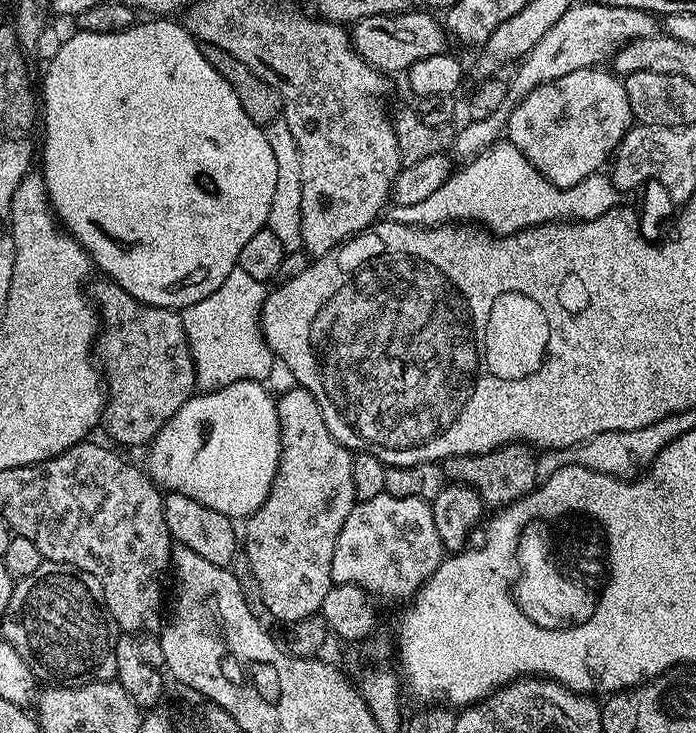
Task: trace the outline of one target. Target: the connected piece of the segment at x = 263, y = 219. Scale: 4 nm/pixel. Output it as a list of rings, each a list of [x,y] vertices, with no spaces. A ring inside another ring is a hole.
[[[148,18],[145,20],[148,20],[145,24],[137,22],[132,27],[114,34],[73,31],[73,36],[69,35],[65,39],[62,50],[58,50],[58,54],[54,54],[54,58],[47,61],[46,68],[48,68],[48,73],[44,76],[44,92],[42,88],[42,124],[44,120],[44,168],[42,167],[42,175],[44,177],[44,185],[48,191],[49,205],[57,221],[62,225],[63,231],[71,236],[73,240],[77,240],[87,250],[93,265],[99,271],[101,268],[104,271],[101,273],[107,279],[112,280],[118,286],[122,286],[122,290],[126,290],[126,294],[138,298],[138,302],[149,304],[155,308],[183,310],[194,303],[202,302],[204,298],[218,290],[222,282],[225,282],[227,275],[238,267],[242,246],[246,246],[246,242],[250,242],[250,238],[254,238],[254,234],[258,234],[258,230],[262,230],[267,225],[268,215],[270,214],[270,202],[274,202],[274,186],[278,186],[278,165],[274,163],[274,153],[270,150],[270,142],[266,142],[264,128],[259,124],[250,122],[250,117],[247,116],[246,110],[242,110],[242,102],[238,102],[238,94],[234,94],[230,82],[226,82],[226,78],[222,78],[222,74],[218,74],[218,70],[214,70],[214,66],[210,66],[210,62],[206,62],[196,37],[191,36],[185,30],[183,23],[176,21],[175,24],[175,19]]]

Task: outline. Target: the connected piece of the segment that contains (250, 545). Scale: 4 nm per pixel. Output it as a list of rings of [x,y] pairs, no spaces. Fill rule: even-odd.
[[[291,386],[285,390],[281,396],[275,397],[276,401],[276,421],[280,427],[280,458],[278,461],[278,474],[272,479],[272,485],[268,491],[268,497],[254,510],[251,516],[247,517],[242,524],[242,556],[248,559],[248,568],[252,571],[252,576],[256,579],[256,588],[260,591],[260,600],[264,603],[264,608],[276,620],[284,620],[285,625],[296,623],[298,620],[305,620],[317,615],[324,607],[324,599],[329,590],[334,587],[332,579],[332,559],[334,558],[334,546],[338,542],[338,534],[350,514],[350,510],[357,504],[354,494],[354,478],[352,477],[352,452],[345,444],[340,444],[332,437],[330,430],[326,430],[326,418],[322,418],[322,410],[310,394],[310,390],[299,386]]]

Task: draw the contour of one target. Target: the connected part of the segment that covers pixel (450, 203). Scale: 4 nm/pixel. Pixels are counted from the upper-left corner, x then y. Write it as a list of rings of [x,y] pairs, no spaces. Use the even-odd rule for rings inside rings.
[[[504,138],[481,152],[479,156],[469,159],[464,169],[453,173],[453,176],[434,194],[429,194],[422,202],[414,202],[414,206],[396,206],[390,212],[391,219],[398,224],[415,224],[421,228],[434,228],[437,224],[450,224],[453,222],[475,222],[487,231],[497,236],[509,236],[520,232],[524,228],[533,228],[535,224],[551,224],[553,220],[564,222],[583,222],[593,220],[617,207],[618,189],[607,175],[597,174],[582,178],[569,188],[554,186],[543,176],[533,164],[524,157],[522,150],[514,146],[512,141]]]

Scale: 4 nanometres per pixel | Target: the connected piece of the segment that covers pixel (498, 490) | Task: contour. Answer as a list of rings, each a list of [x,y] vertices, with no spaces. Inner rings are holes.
[[[518,443],[505,444],[502,448],[483,452],[477,456],[451,456],[443,461],[442,467],[449,481],[469,484],[480,495],[480,501],[485,509],[499,510],[527,496],[537,487],[536,462],[537,457],[533,449]]]

